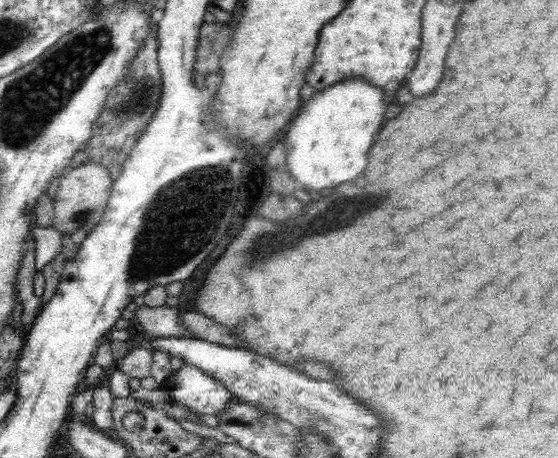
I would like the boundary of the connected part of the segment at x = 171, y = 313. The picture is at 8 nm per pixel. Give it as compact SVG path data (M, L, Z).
M136 296L132 300L136 304L136 322L140 323L147 338L166 338L166 336L177 336L178 338L190 338L190 333L178 323L177 306L167 307L148 306L143 301L143 297Z

